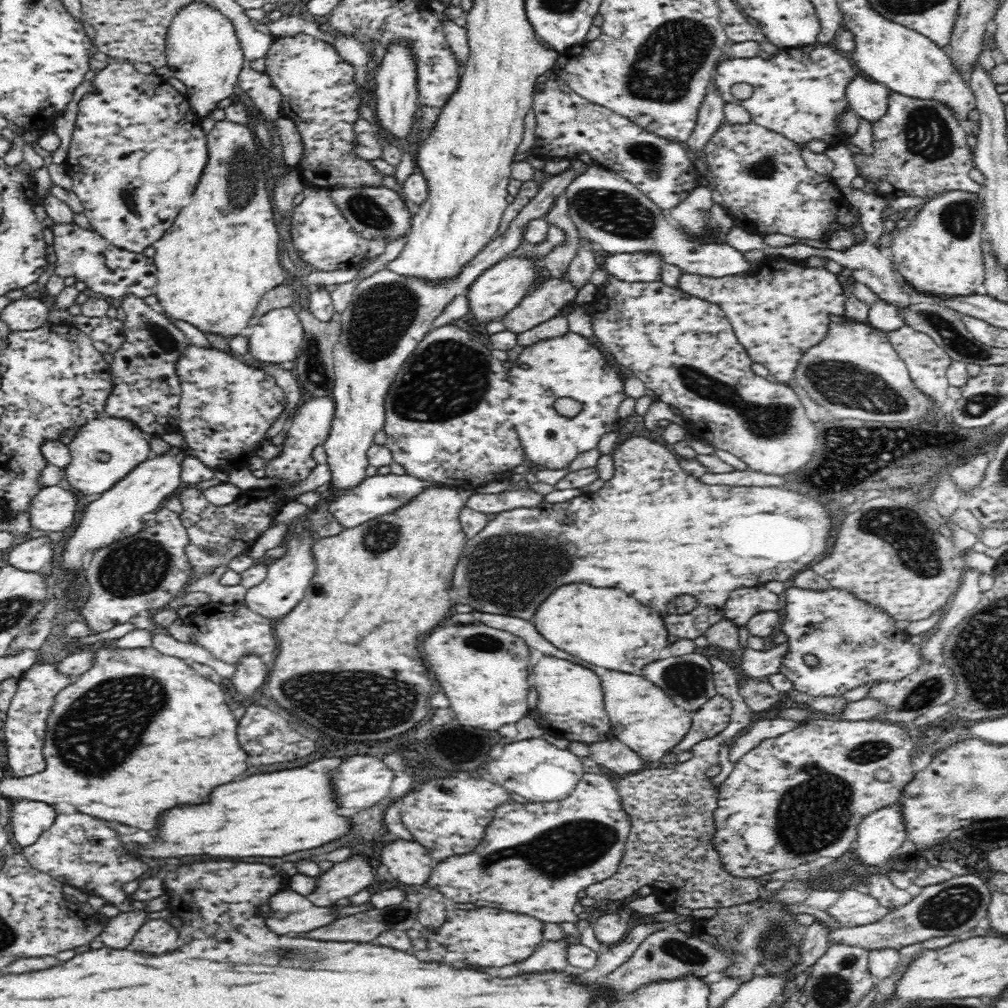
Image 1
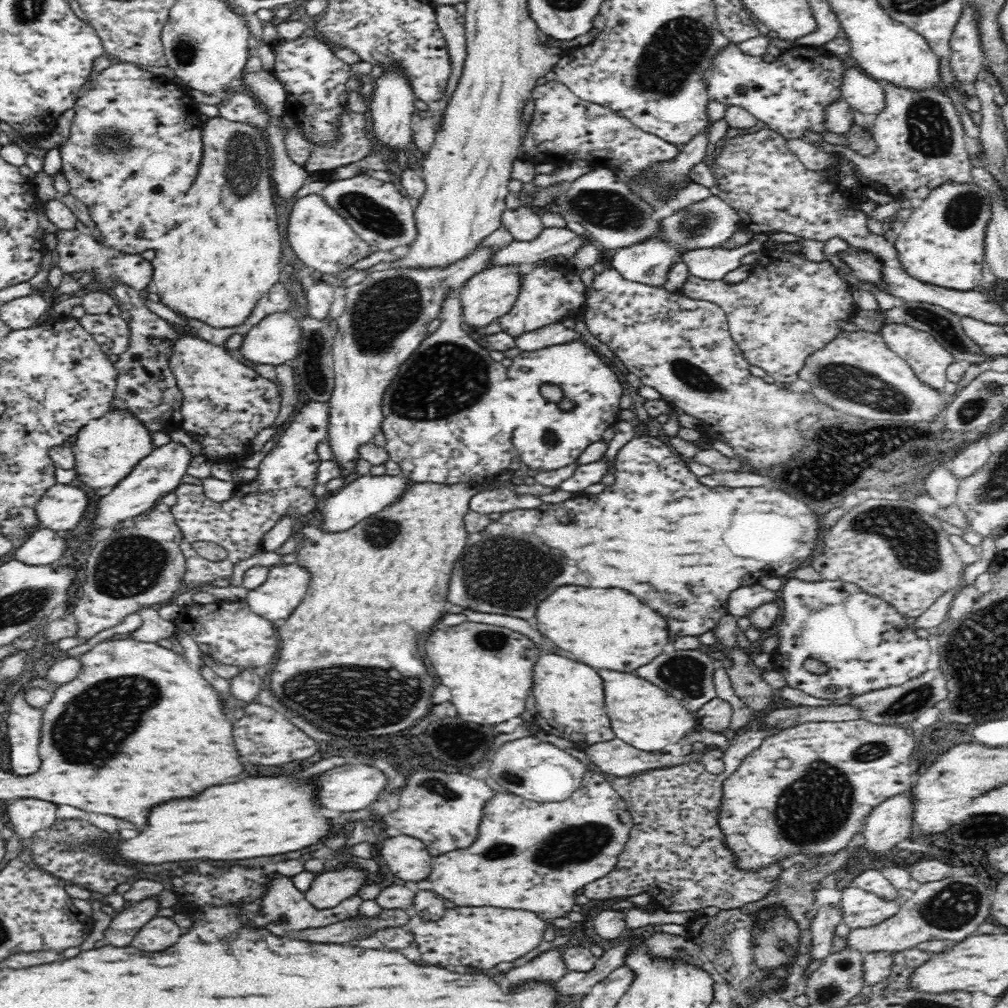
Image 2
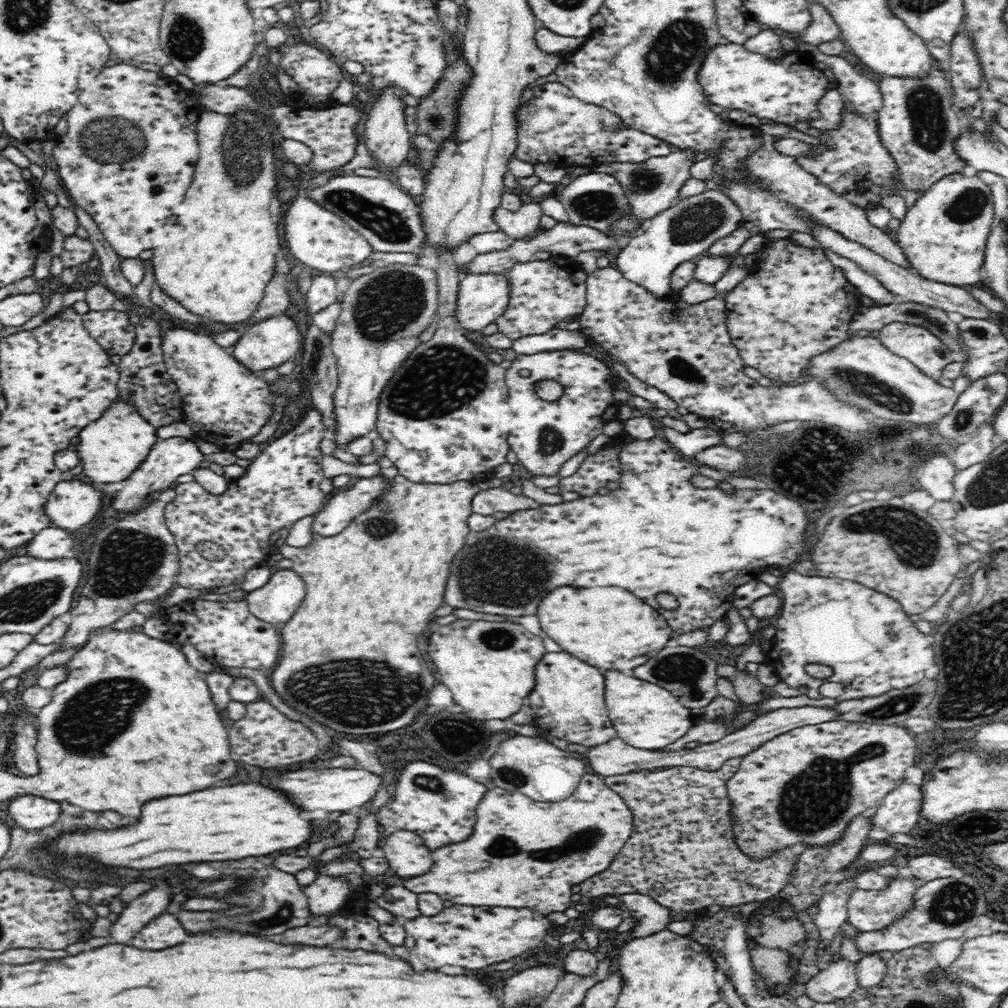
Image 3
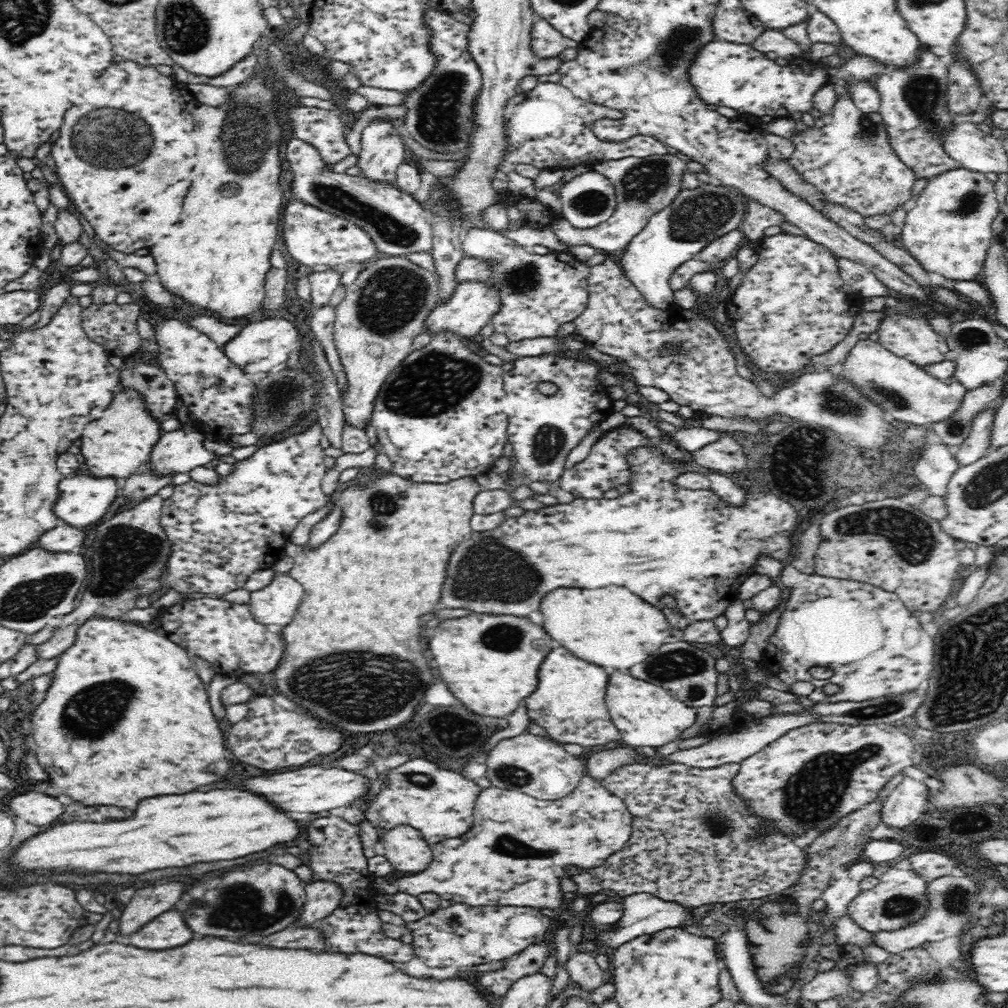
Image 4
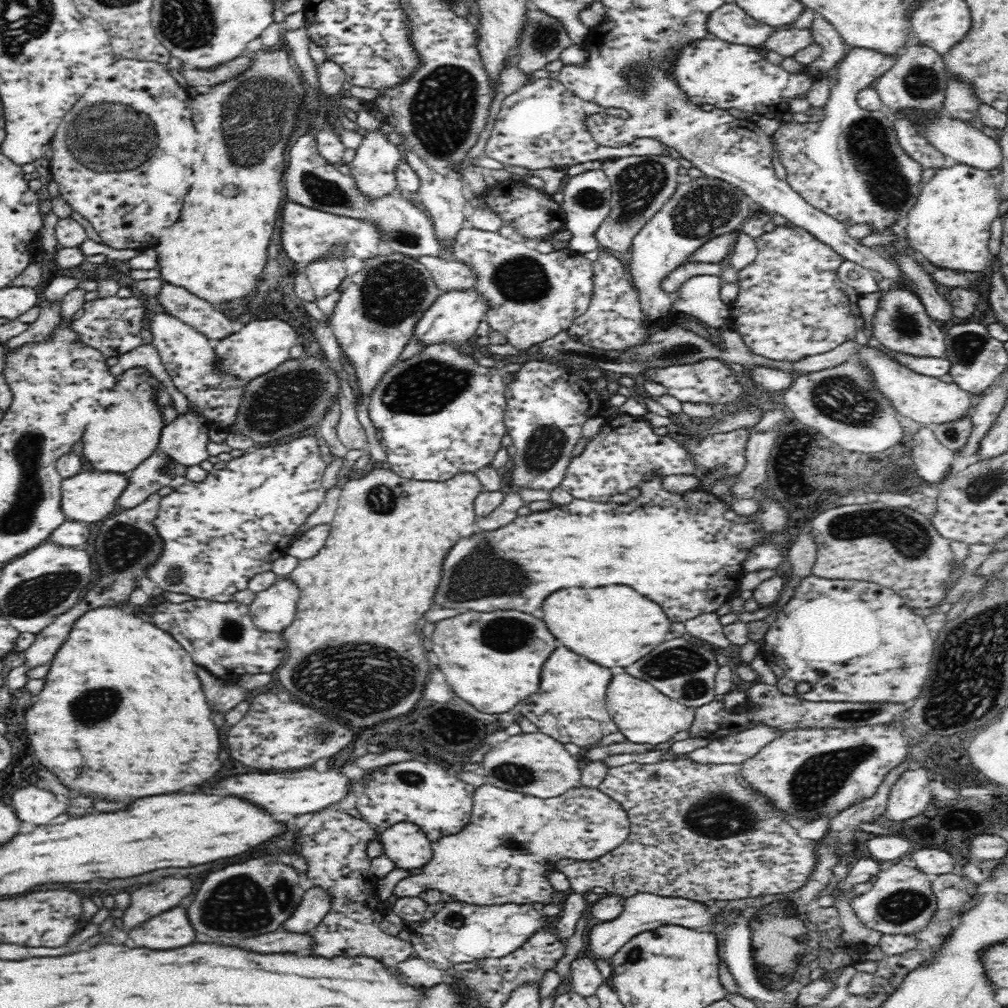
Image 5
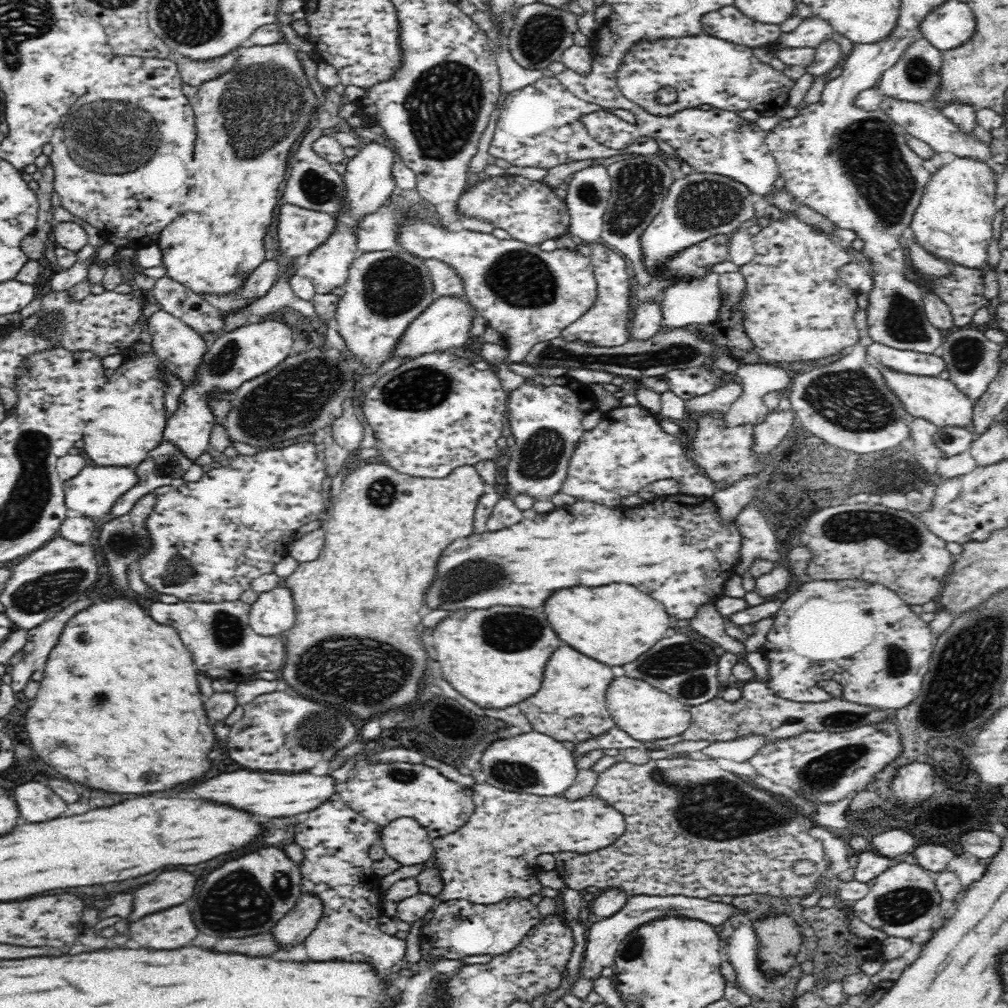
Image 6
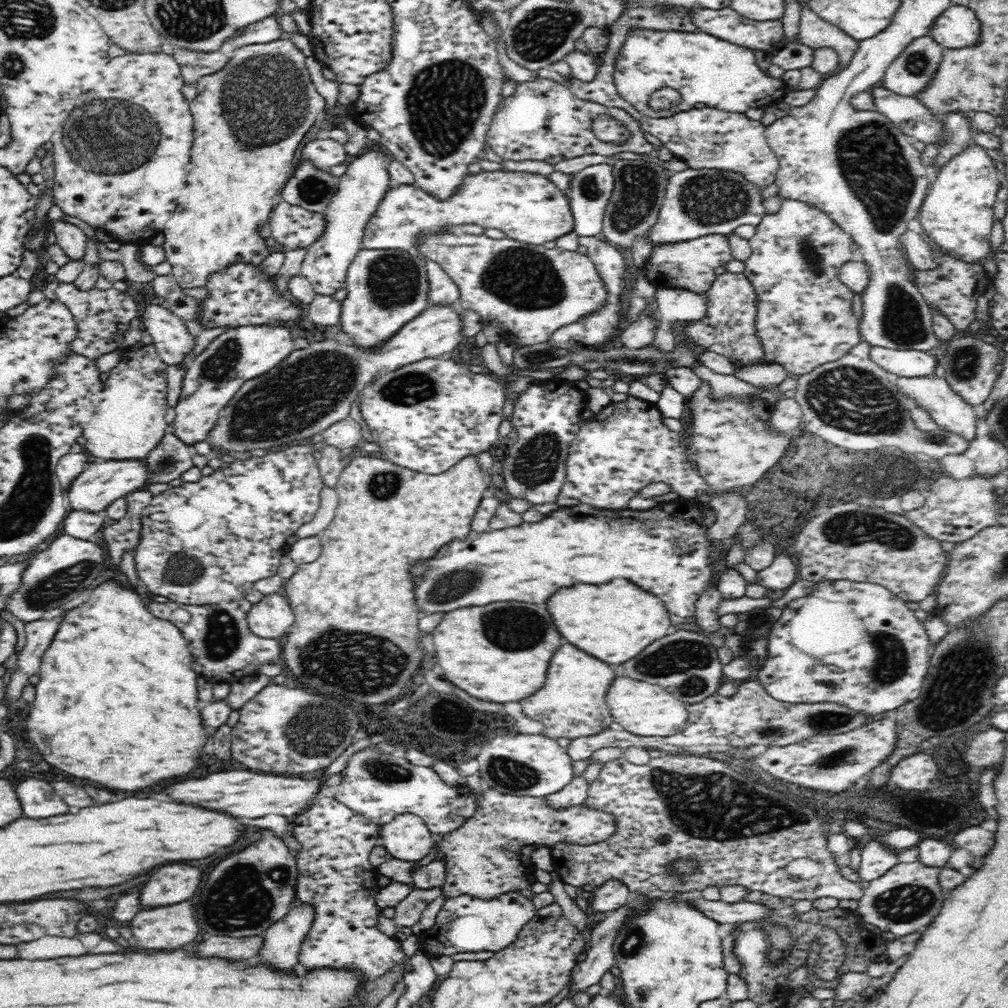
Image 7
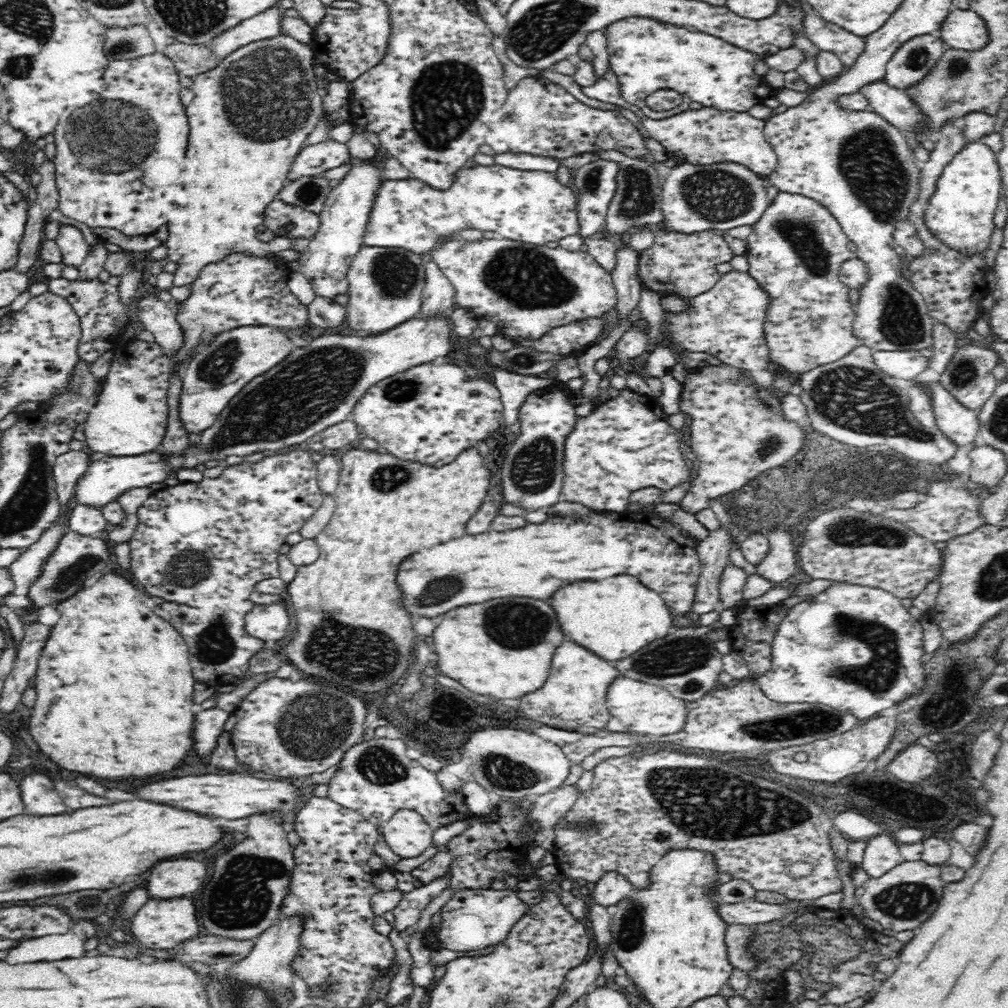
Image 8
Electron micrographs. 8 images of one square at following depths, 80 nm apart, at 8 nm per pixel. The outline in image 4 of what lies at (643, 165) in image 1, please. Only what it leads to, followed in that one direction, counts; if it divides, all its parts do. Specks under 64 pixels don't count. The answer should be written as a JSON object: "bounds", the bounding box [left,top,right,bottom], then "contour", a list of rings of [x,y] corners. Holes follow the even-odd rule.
{"bounds":[502,82,673,169],"contour":[[[538,82],[536,86],[528,91],[518,90],[512,98],[508,98],[508,102],[504,104],[502,110],[502,117],[504,117],[504,156],[502,160],[510,162],[510,164],[528,164],[541,169],[566,169],[571,166],[578,166],[578,164],[593,164],[607,160],[620,160],[628,156],[636,156],[638,158],[646,158],[646,156],[663,155],[673,152],[672,149],[660,142],[654,137],[638,135],[630,137],[625,141],[617,143],[607,143],[598,139],[592,133],[592,122],[598,118],[622,118],[623,113],[616,109],[609,109],[608,107],[584,101],[572,94],[569,88],[563,84],[554,82]]]}

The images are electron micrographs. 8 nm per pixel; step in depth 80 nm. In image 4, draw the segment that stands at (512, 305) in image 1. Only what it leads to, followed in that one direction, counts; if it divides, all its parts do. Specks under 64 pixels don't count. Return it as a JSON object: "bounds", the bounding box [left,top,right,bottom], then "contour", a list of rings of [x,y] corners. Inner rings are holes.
{"bounds":[422,282,500,338],"contour":[[[464,282],[457,284],[450,298],[439,300],[430,315],[426,318],[422,332],[432,333],[432,337],[439,332],[446,331],[454,333],[460,338],[467,338],[478,334],[482,327],[490,323],[492,316],[500,310],[500,299],[498,292],[487,284],[487,282]]]}

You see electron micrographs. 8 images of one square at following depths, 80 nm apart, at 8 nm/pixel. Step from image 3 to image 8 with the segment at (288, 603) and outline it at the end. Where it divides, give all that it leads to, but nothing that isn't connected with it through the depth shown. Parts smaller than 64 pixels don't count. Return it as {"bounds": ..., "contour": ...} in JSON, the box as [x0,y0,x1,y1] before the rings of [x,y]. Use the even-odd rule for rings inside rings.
{"bounds":[244,603,290,644],"contour":[[[280,603],[256,604],[246,614],[244,620],[244,631],[266,644],[274,644],[284,638],[288,632],[288,626],[290,626],[290,616],[284,609],[284,605]]]}

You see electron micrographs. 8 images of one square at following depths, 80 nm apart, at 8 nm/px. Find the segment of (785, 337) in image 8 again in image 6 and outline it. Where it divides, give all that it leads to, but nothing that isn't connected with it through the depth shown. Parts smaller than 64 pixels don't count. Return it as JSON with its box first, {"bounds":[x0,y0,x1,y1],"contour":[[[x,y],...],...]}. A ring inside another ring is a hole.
{"bounds":[738,212,863,364],"contour":[[[783,212],[779,219],[772,219],[767,226],[752,235],[756,255],[751,262],[740,268],[739,274],[748,283],[748,290],[739,302],[738,309],[746,313],[746,334],[757,352],[766,362],[803,362],[818,364],[820,359],[844,354],[859,341],[863,332],[858,331],[854,314],[859,309],[856,303],[857,293],[839,280],[839,269],[852,262],[850,256],[852,241],[856,233],[834,226],[832,232],[826,232],[806,224],[797,214]]]}

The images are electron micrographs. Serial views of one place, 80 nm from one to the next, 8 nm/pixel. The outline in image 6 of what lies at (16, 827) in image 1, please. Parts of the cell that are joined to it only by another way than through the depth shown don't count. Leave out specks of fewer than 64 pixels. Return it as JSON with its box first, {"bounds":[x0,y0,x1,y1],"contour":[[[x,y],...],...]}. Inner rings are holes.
{"bounds":[14,781,66,822],"contour":[[[38,781],[26,782],[14,790],[20,816],[26,822],[44,822],[66,812],[66,802],[58,798],[48,785]]]}

